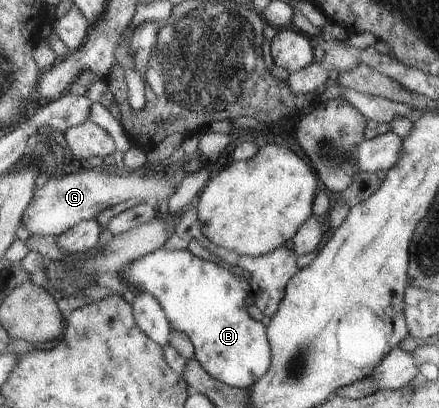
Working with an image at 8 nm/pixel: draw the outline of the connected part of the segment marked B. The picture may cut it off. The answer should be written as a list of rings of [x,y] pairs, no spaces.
[[[161,246],[143,257],[137,258],[120,271],[123,283],[136,292],[149,292],[156,297],[166,313],[169,325],[175,332],[185,332],[194,345],[194,358],[201,362],[211,377],[227,385],[249,389],[265,375],[272,361],[268,333],[263,324],[257,323],[247,313],[247,289],[237,285],[240,277],[215,262],[195,256],[190,250],[168,250]]]

